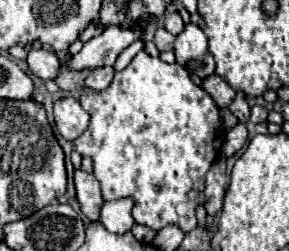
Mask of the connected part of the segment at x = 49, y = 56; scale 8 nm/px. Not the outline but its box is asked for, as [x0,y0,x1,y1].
[28,49,60,79]

